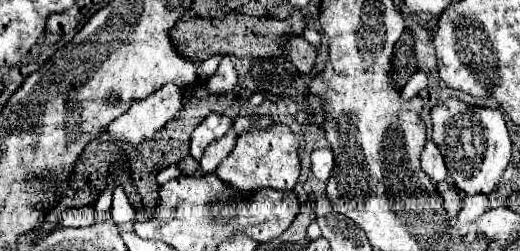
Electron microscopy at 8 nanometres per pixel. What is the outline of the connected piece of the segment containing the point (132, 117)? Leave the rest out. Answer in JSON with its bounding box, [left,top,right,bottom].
[102,84,184,148]

